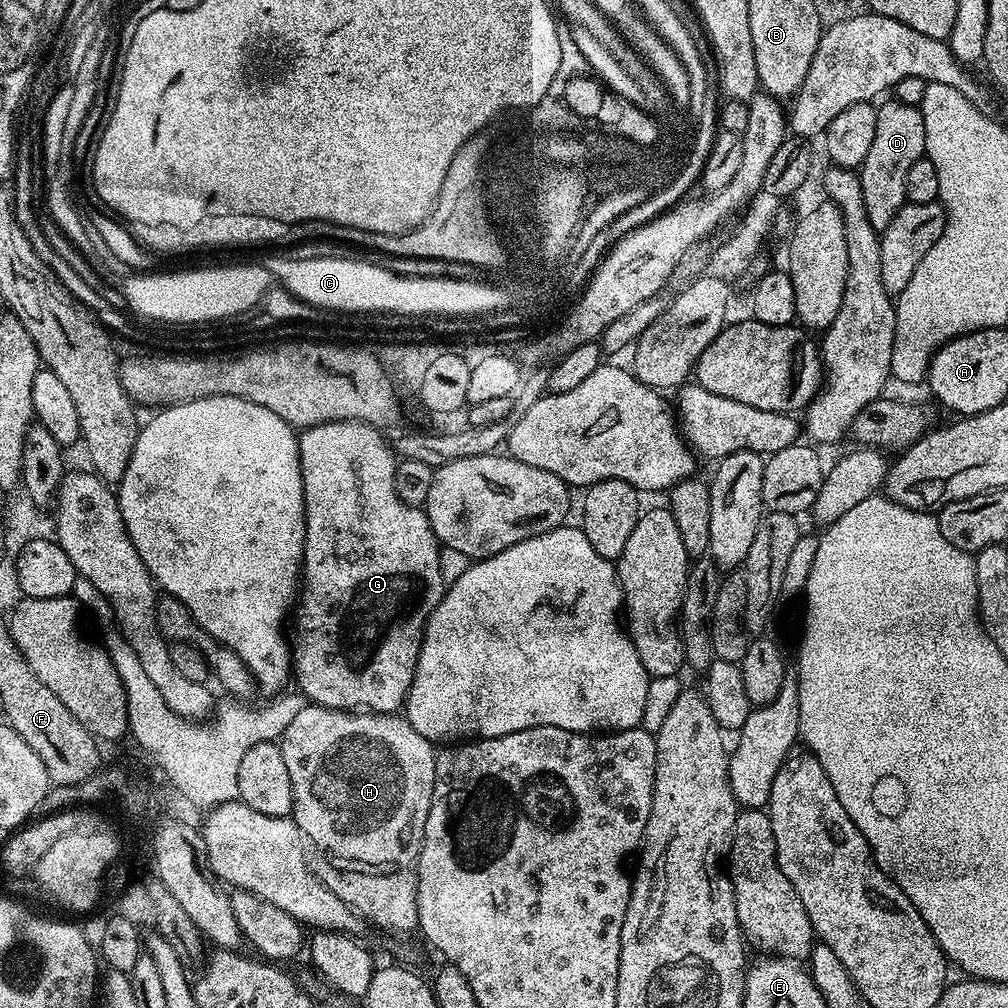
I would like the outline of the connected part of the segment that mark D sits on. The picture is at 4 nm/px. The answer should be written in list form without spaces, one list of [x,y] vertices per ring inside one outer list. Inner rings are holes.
[[[889,98],[877,107],[878,127],[874,129],[874,146],[870,154],[860,163],[858,175],[862,186],[862,202],[866,206],[866,218],[877,234],[890,226],[894,214],[906,202],[906,173],[914,162],[925,159],[926,122],[919,107],[903,104],[898,99]]]

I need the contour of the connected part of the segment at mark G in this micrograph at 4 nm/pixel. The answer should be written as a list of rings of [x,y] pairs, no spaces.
[[[332,420],[329,424],[319,424],[313,428],[303,429],[299,433],[300,441],[300,469],[302,470],[302,486],[304,487],[304,562],[302,565],[302,587],[298,592],[298,607],[294,612],[294,620],[296,616],[296,637],[291,637],[290,651],[292,654],[292,671],[295,687],[298,689],[305,701],[320,704],[324,708],[338,708],[341,712],[351,712],[353,710],[363,710],[366,712],[387,712],[396,714],[403,709],[404,699],[408,696],[410,686],[414,682],[414,674],[416,673],[416,663],[418,662],[418,654],[422,646],[422,638],[424,637],[424,627],[430,618],[430,614],[438,606],[438,602],[442,602],[444,597],[444,589],[446,582],[442,578],[442,566],[440,565],[440,549],[442,547],[439,540],[436,539],[434,530],[428,521],[428,515],[424,512],[423,507],[416,507],[407,504],[406,501],[399,496],[399,491],[396,489],[396,473],[398,465],[398,456],[394,451],[393,445],[384,441],[385,433],[378,428],[371,428],[368,424],[363,424],[357,420]]]

